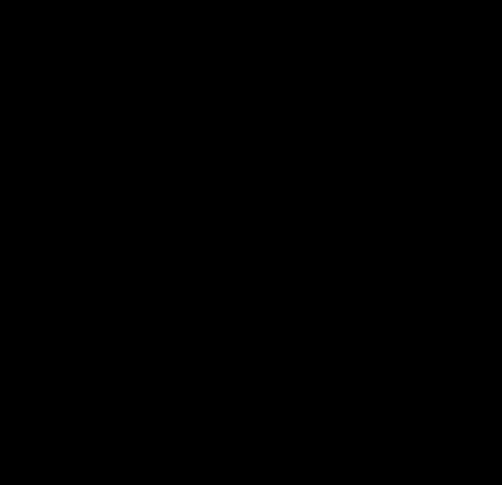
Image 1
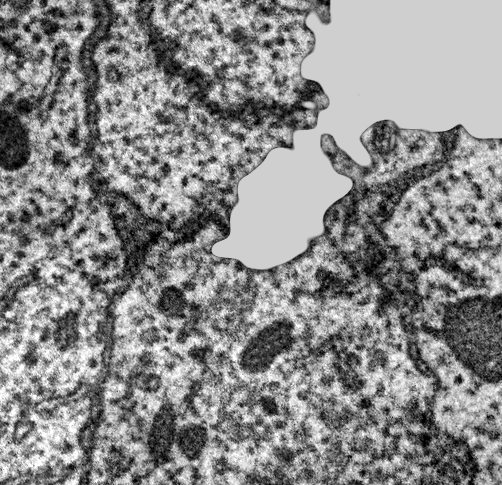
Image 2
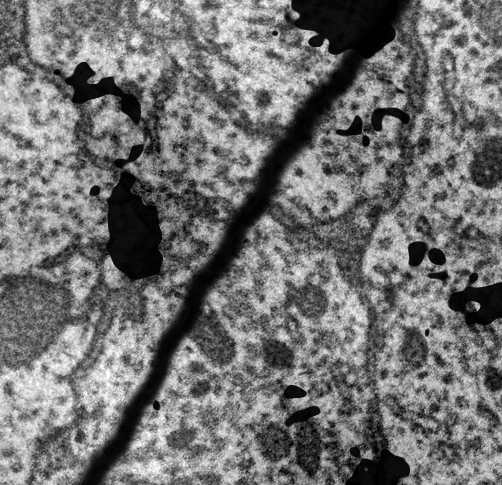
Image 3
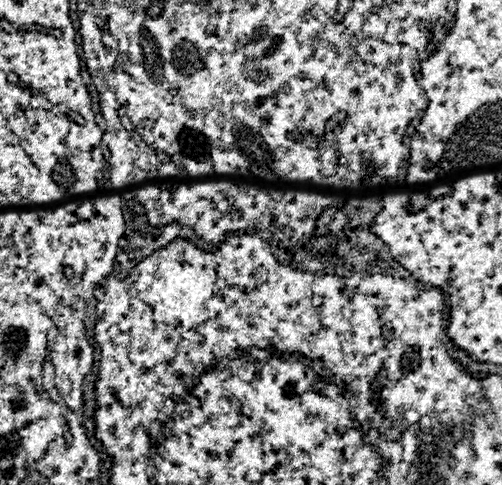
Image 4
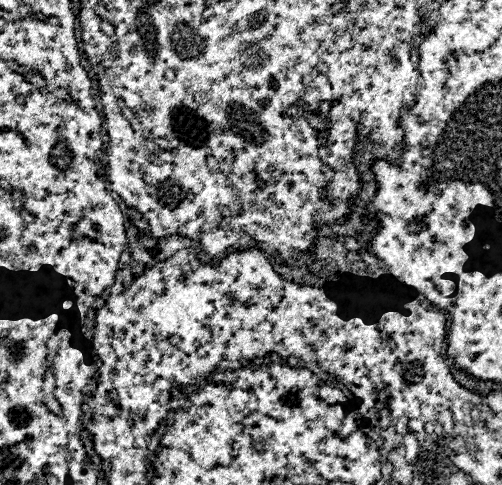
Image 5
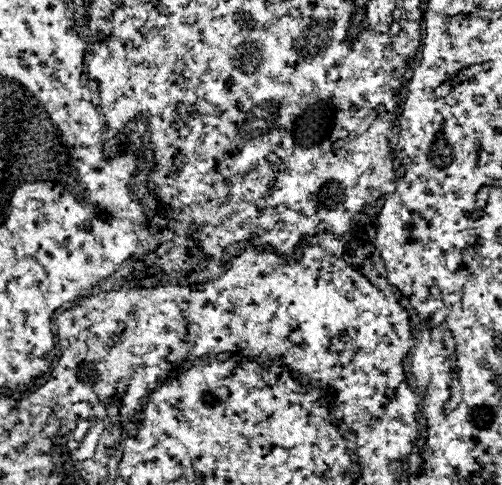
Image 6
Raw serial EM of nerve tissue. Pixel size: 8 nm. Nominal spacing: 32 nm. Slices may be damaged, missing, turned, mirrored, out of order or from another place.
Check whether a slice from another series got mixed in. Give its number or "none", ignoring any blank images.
none

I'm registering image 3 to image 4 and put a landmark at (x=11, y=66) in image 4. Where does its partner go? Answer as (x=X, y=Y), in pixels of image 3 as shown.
(x=451, y=465)

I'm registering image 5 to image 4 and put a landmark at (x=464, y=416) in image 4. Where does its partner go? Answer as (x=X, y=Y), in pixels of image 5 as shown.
(x=465, y=426)

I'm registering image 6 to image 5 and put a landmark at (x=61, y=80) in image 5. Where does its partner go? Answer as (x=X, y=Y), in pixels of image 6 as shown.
(x=440, y=80)

